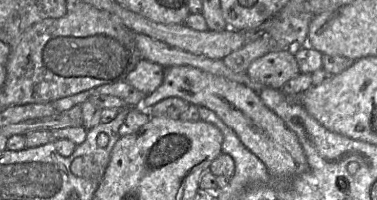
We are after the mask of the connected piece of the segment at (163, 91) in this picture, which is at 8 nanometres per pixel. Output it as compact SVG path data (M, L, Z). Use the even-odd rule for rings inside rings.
M171 66L164 69L162 84L146 95L135 108L145 113L145 110L150 110L155 104L169 97L178 97L189 104L203 106L215 112L233 129L245 147L266 165L270 175L279 183L308 170L307 158L297 135L264 104L255 90L192 66Z

